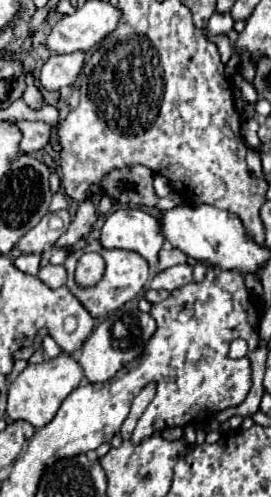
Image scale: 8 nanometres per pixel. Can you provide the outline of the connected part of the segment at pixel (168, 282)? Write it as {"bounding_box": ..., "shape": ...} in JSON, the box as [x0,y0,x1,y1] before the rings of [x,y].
{"bounding_box":[149,265,191,291],"shape":[[[175,265],[171,269],[165,269],[163,273],[157,273],[151,283],[149,289],[165,289],[165,291],[175,291],[187,283],[191,283],[191,265]]]}

